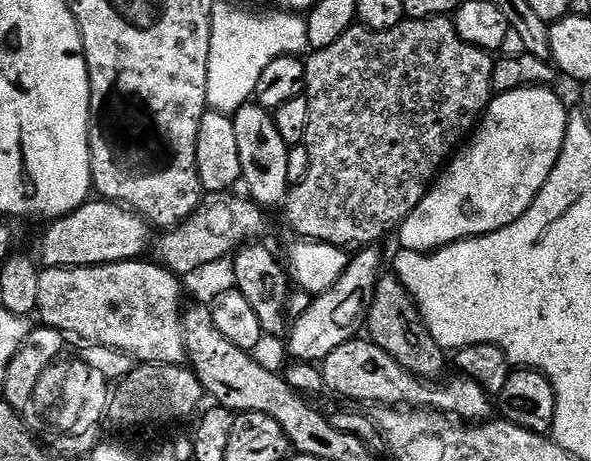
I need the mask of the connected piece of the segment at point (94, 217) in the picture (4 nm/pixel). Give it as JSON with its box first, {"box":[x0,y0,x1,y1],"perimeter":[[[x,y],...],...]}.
{"box":[35,200,151,268],"perimeter":[[[90,200],[88,202],[84,202],[78,210],[73,210],[70,212],[70,214],[64,214],[64,216],[61,218],[50,221],[46,226],[49,227],[47,227],[46,230],[42,232],[41,243],[39,243],[37,246],[37,254],[35,253],[36,261],[45,268],[51,266],[106,266],[112,262],[132,262],[134,260],[140,259],[142,255],[144,255],[141,253],[143,253],[144,250],[148,248],[148,246],[150,249],[151,246],[151,238],[149,242],[149,233],[151,233],[151,230],[145,219],[142,218],[140,214],[124,206],[118,206],[115,202],[106,202],[104,200]]]}

